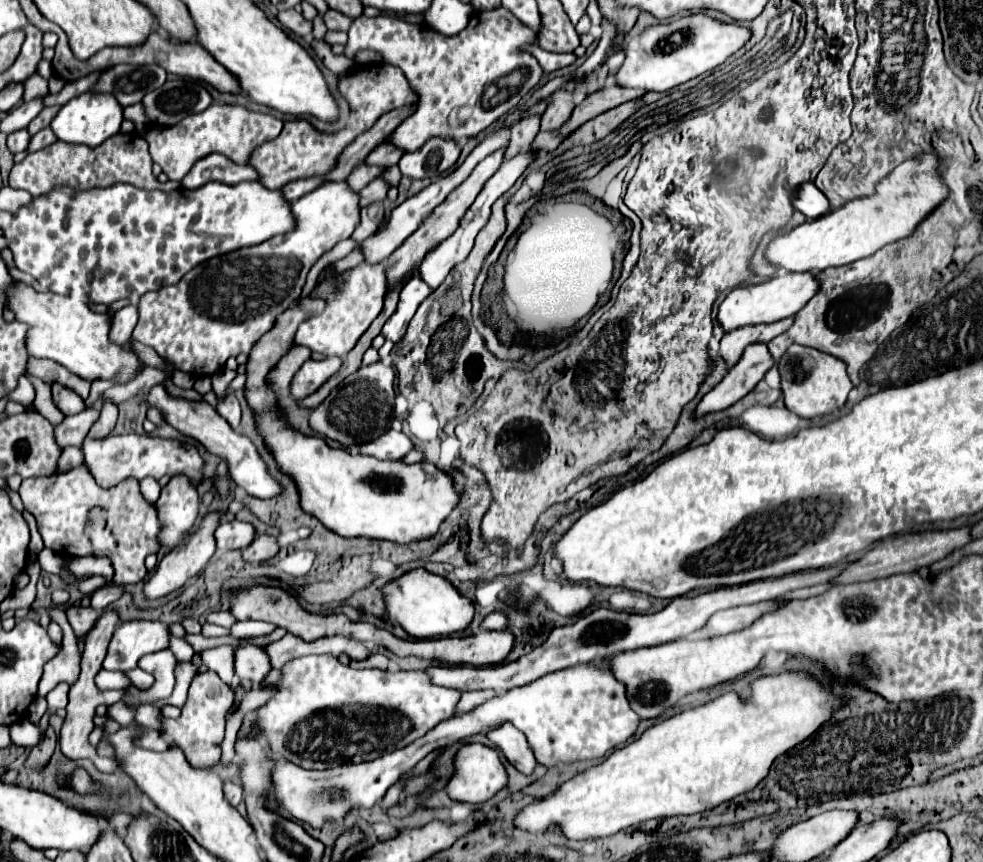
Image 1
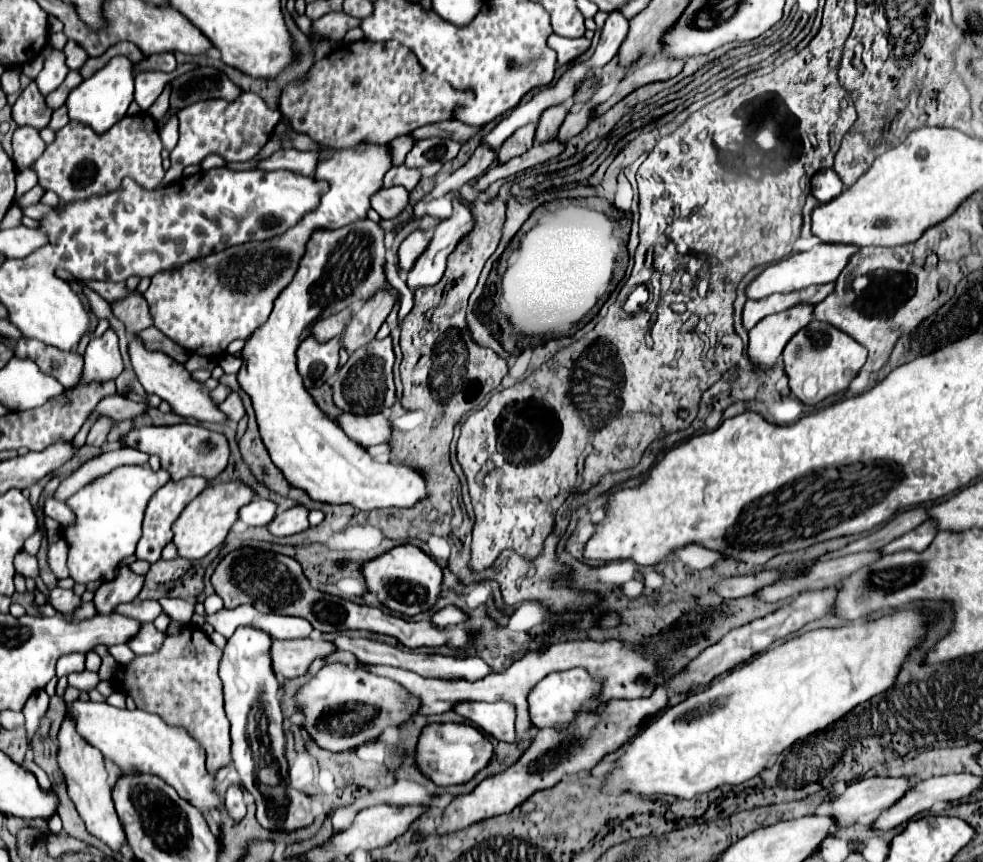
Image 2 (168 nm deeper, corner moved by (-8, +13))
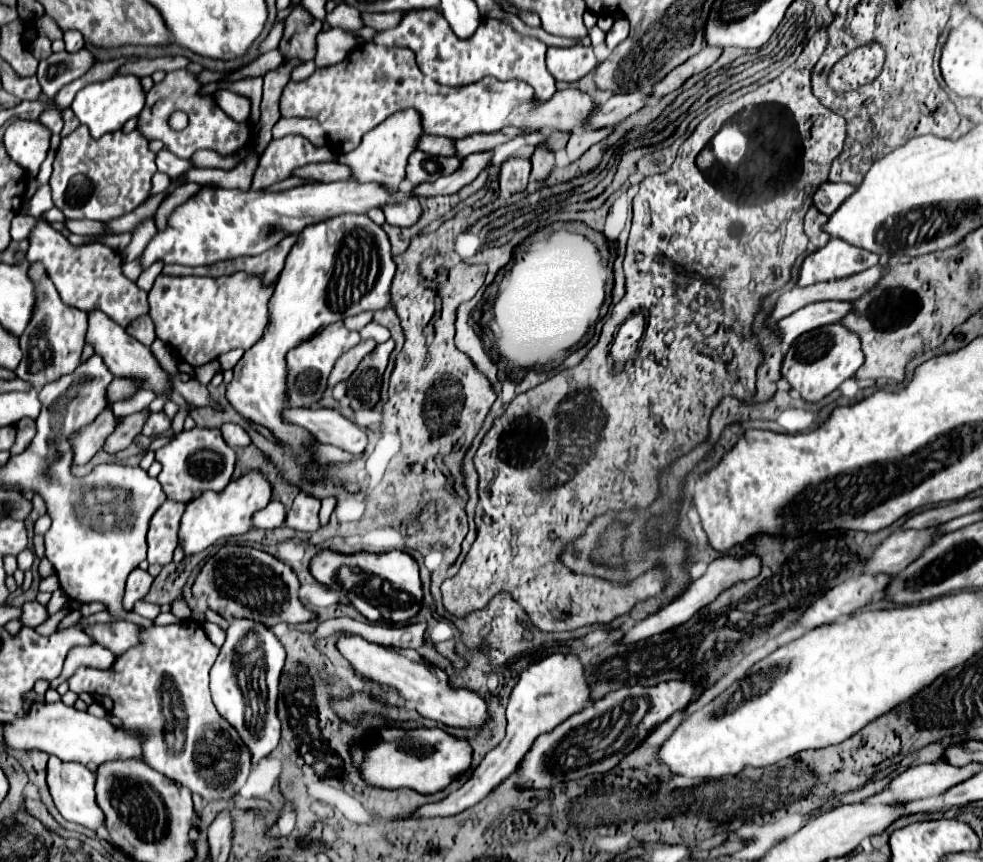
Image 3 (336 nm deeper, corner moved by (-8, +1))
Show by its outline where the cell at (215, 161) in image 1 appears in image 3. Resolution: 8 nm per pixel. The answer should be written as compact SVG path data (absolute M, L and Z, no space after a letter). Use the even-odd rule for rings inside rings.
M311 163L311 165L295 169L293 177L313 179L313 181L321 181L321 183L331 183L331 181L349 179L349 171L345 171L345 167L341 167L339 163Z

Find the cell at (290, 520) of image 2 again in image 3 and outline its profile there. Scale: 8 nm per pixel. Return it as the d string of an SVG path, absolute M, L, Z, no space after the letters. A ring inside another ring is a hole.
M299 493L291 511L287 513L285 527L295 529L295 531L317 531L319 529L319 519L317 519L319 507L321 507L319 499Z

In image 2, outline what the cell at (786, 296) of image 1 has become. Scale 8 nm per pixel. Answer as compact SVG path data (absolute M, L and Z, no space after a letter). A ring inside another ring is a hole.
M817 243L813 249L805 253L793 253L791 257L769 265L749 287L747 287L747 297L749 299L761 299L771 293L789 293L795 289L803 289L809 285L821 285L821 283L831 283L837 281L839 273L845 269L849 259L859 251L859 247L853 245L837 245L837 243Z

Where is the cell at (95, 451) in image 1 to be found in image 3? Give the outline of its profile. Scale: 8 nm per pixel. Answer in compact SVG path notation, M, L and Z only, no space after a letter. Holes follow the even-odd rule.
M189 429L175 435L167 445L155 451L155 461L163 465L159 473L159 483L167 499L191 501L201 497L205 491L223 491L231 481L235 467L235 451L221 439L219 429Z

